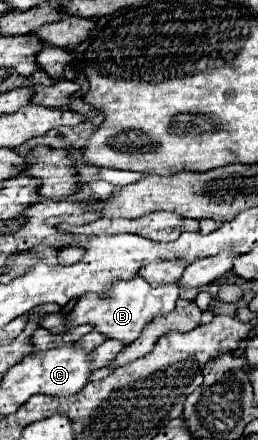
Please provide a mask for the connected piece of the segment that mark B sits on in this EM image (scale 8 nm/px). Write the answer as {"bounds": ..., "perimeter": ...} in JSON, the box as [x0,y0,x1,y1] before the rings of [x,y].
{"bounds":[65,276,179,346],"perimeter":[[[135,276],[131,280],[121,280],[113,284],[109,298],[81,298],[75,308],[67,314],[67,326],[65,332],[71,332],[73,328],[81,324],[93,326],[95,332],[103,334],[105,338],[119,340],[121,344],[129,346],[141,330],[157,316],[165,316],[175,308],[175,302],[179,298],[177,284],[161,284],[153,288],[145,278]]]}

